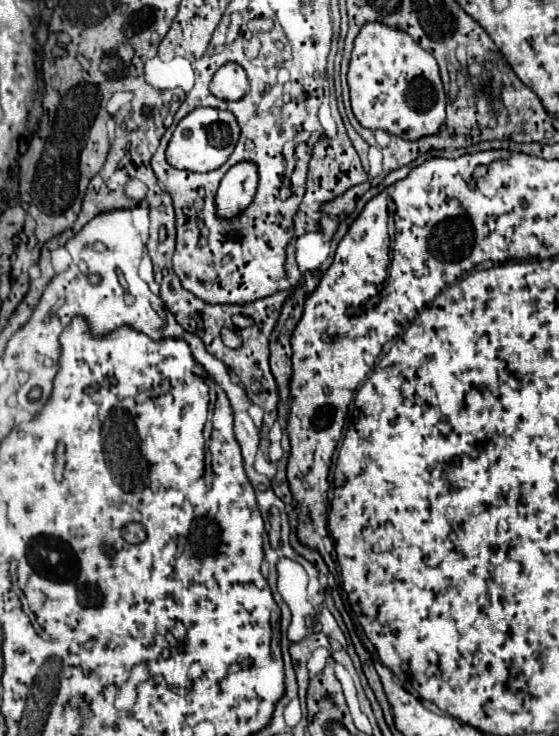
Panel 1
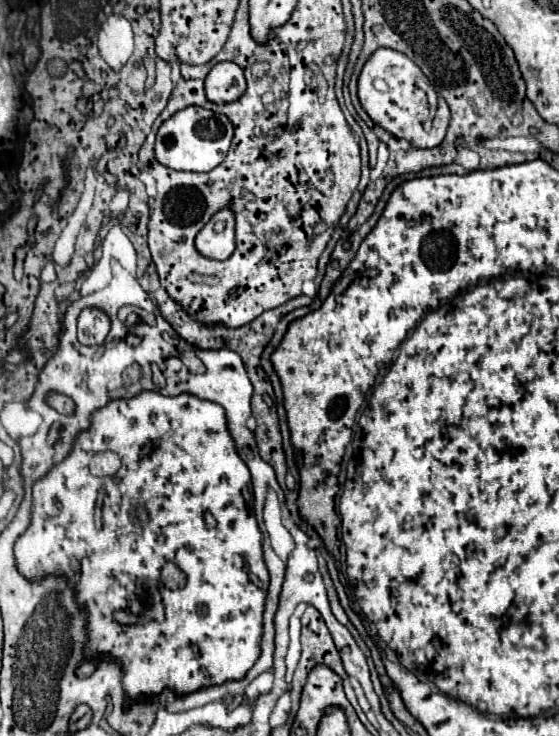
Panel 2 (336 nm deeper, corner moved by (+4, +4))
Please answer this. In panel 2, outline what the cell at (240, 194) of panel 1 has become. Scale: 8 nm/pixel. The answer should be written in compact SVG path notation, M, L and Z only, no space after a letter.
M223 208L211 216L203 230L195 238L197 250L215 260L225 260L235 250L235 214L231 208Z

